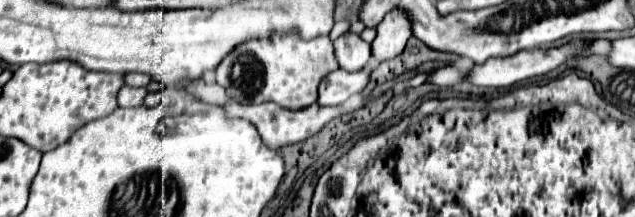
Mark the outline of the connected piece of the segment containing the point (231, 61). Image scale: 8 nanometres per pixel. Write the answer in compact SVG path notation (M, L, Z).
M291 30L287 34L271 34L269 38L239 44L221 60L215 68L215 76L235 102L261 104L271 100L285 108L299 110L317 102L317 86L333 70L337 70L337 62L329 36L303 40Z

